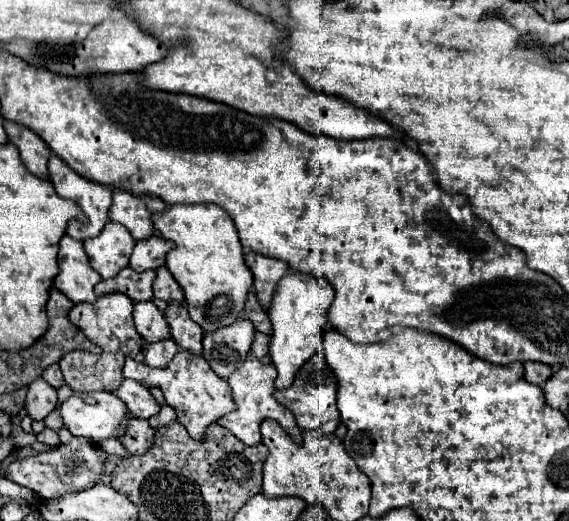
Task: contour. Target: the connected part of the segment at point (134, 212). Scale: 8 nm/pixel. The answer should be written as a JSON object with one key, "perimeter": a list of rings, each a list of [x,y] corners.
{"perimeter":[[[114,188],[114,202],[110,206],[110,220],[120,222],[136,240],[144,240],[154,234],[150,216],[162,212],[166,204],[158,196],[132,194],[124,188]]]}

